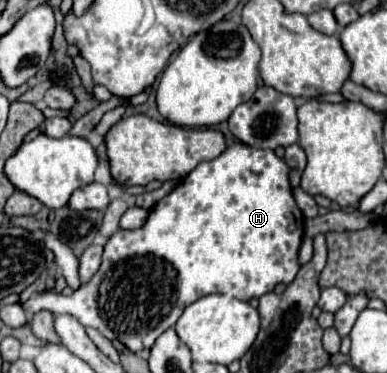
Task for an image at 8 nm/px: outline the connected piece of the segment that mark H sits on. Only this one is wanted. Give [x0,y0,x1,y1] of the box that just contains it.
[19,142,303,352]

